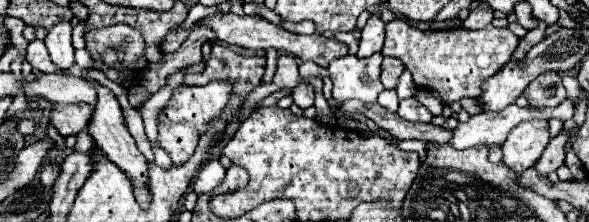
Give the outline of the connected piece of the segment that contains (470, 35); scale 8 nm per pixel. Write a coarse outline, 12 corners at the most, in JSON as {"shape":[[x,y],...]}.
{"shape":[[385,24],[383,56],[445,102],[477,98],[509,62],[509,28],[427,34]]}

